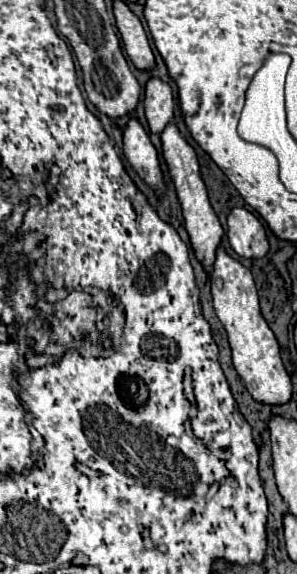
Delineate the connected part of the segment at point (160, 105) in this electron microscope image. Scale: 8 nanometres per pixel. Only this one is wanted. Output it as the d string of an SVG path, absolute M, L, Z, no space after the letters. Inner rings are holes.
M149 78L145 84L145 116L151 132L159 134L173 118L173 94L171 86L159 78Z

